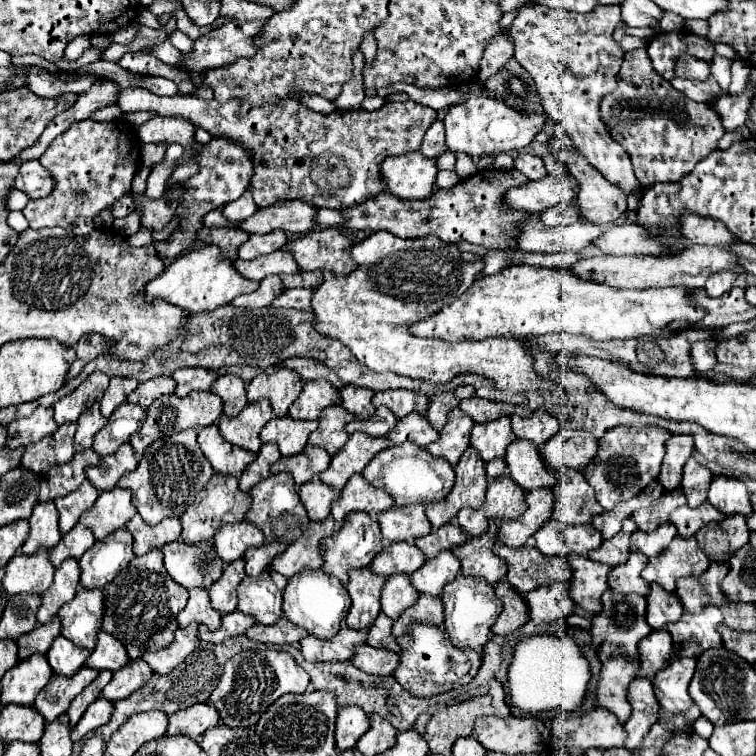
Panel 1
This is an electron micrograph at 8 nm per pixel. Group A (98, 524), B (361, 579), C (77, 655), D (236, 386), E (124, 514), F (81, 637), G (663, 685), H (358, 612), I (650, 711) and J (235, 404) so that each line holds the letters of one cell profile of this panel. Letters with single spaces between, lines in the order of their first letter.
A E
B H
C
D J
F
G
I

